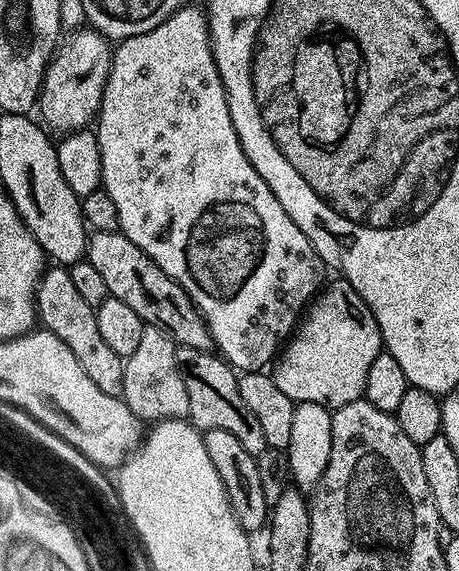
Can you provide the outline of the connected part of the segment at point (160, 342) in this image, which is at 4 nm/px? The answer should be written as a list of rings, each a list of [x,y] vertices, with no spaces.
[[[146,326],[135,353],[125,360],[123,377],[123,398],[142,421],[162,419],[185,419],[189,414],[187,405],[187,385],[183,385],[181,374],[175,361],[177,344],[169,335],[164,335],[158,327]]]

